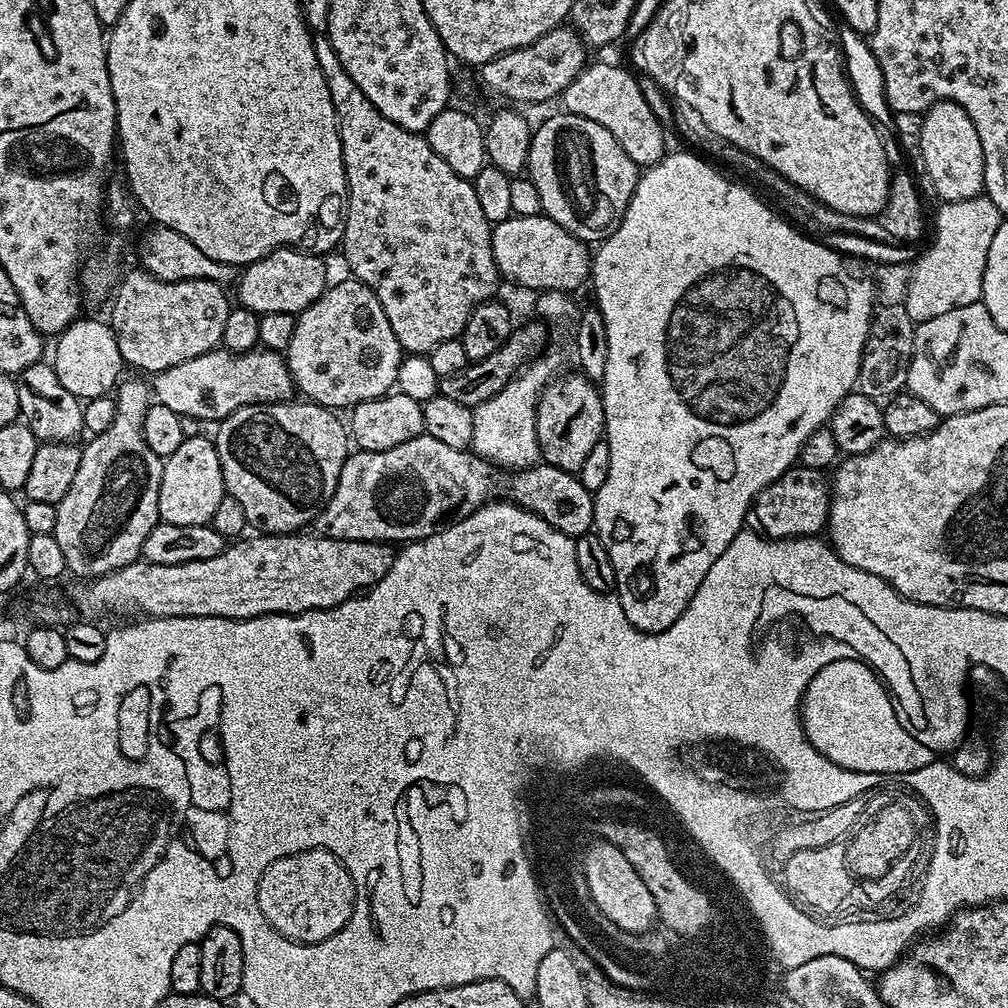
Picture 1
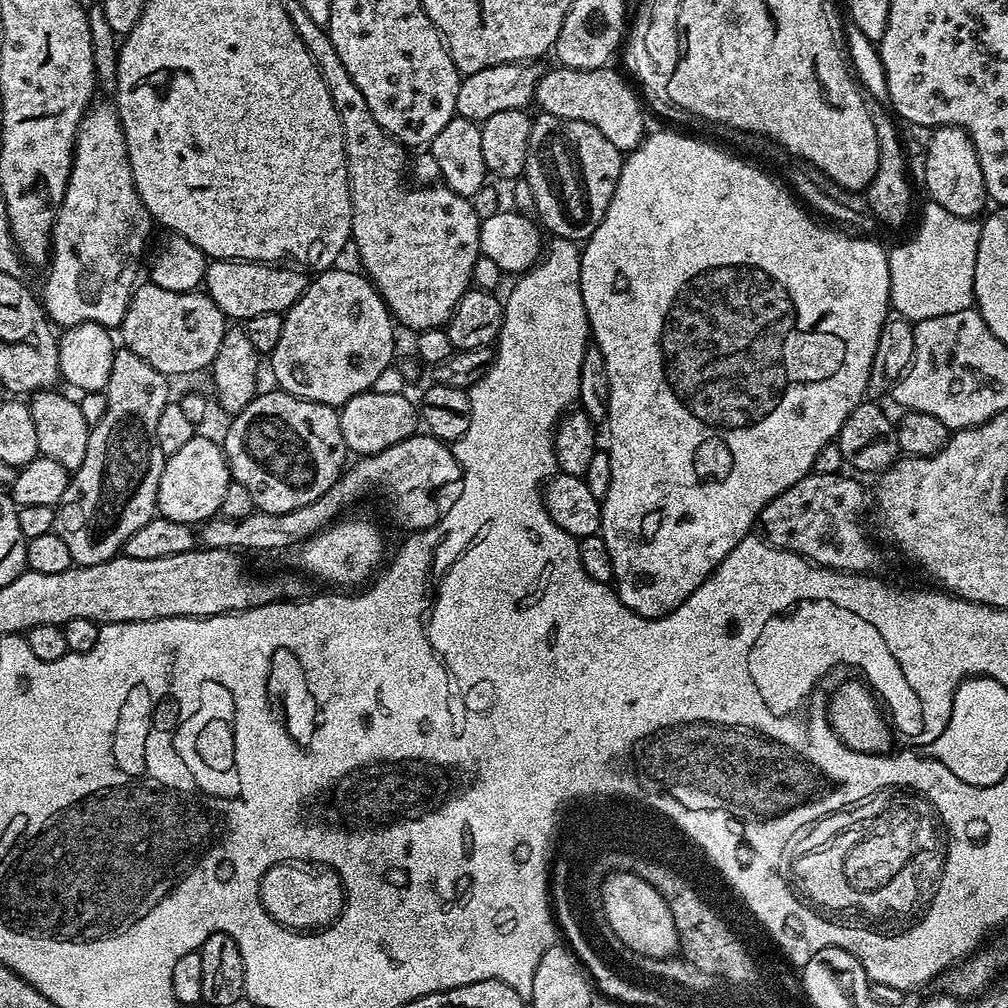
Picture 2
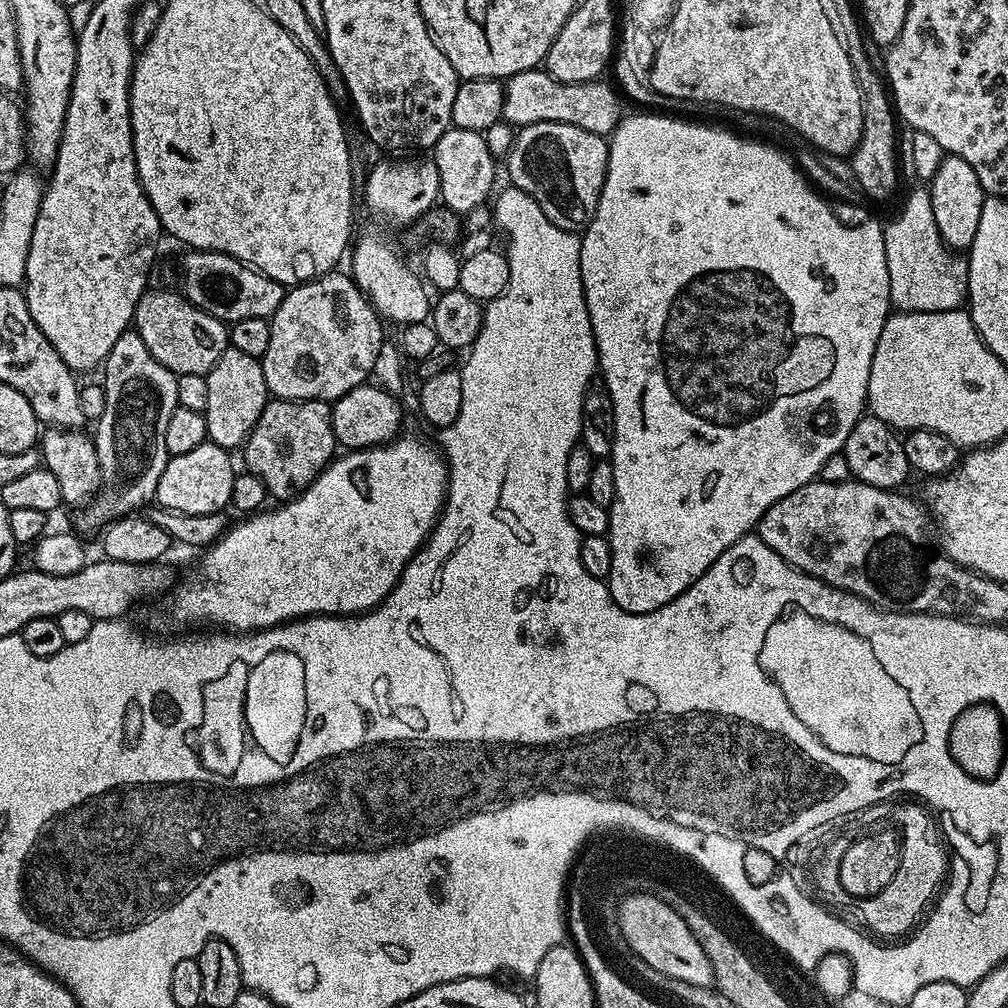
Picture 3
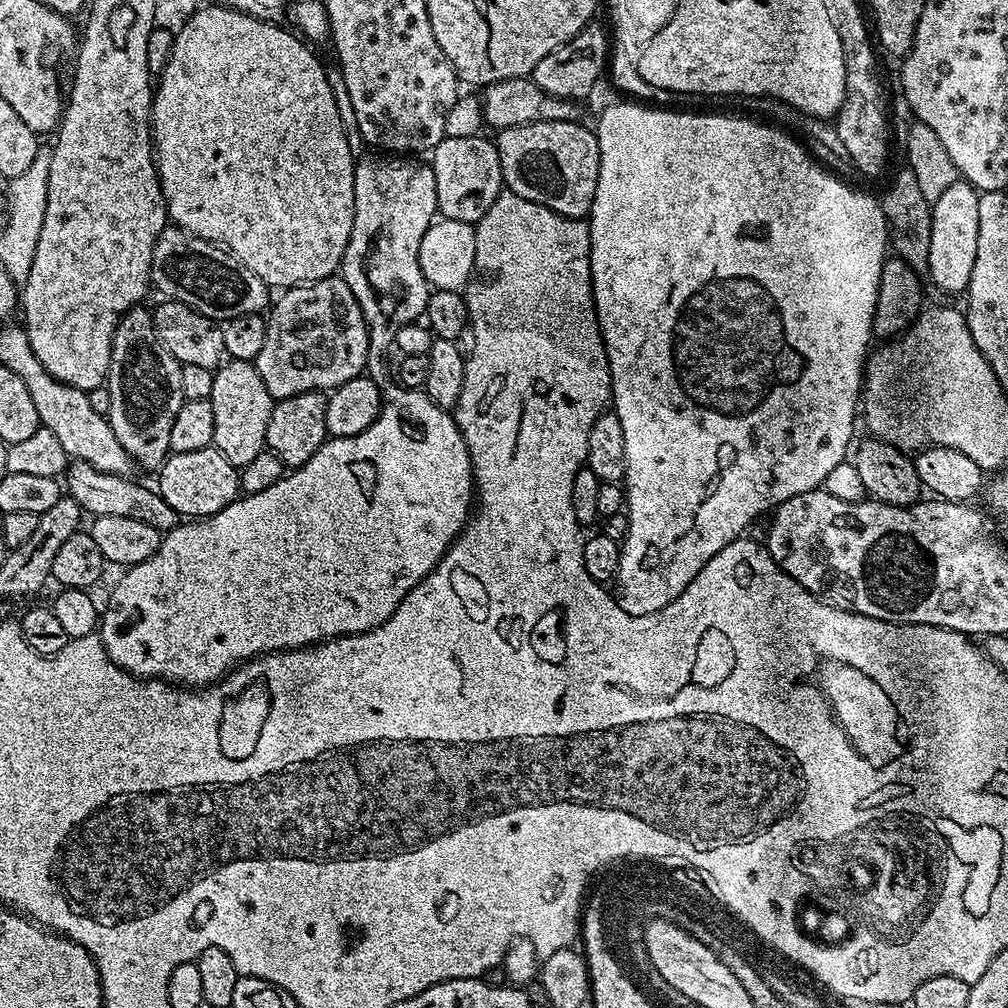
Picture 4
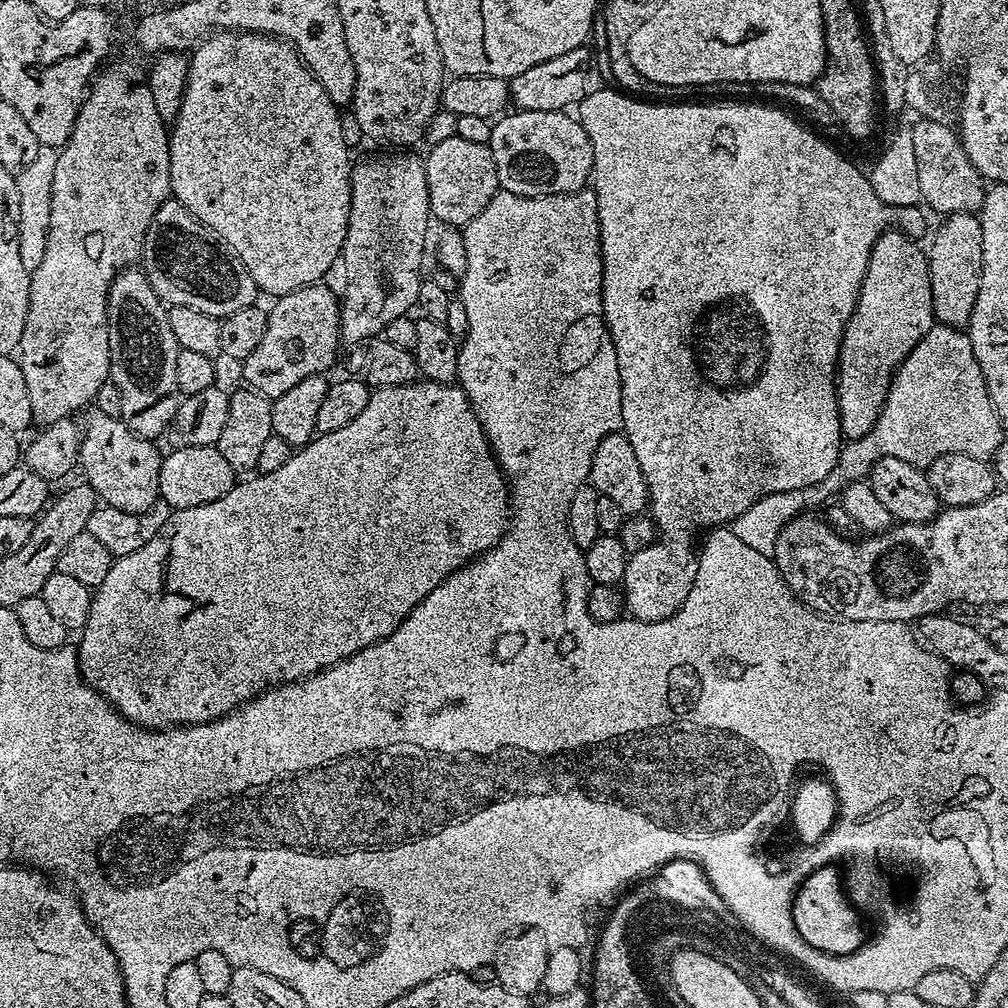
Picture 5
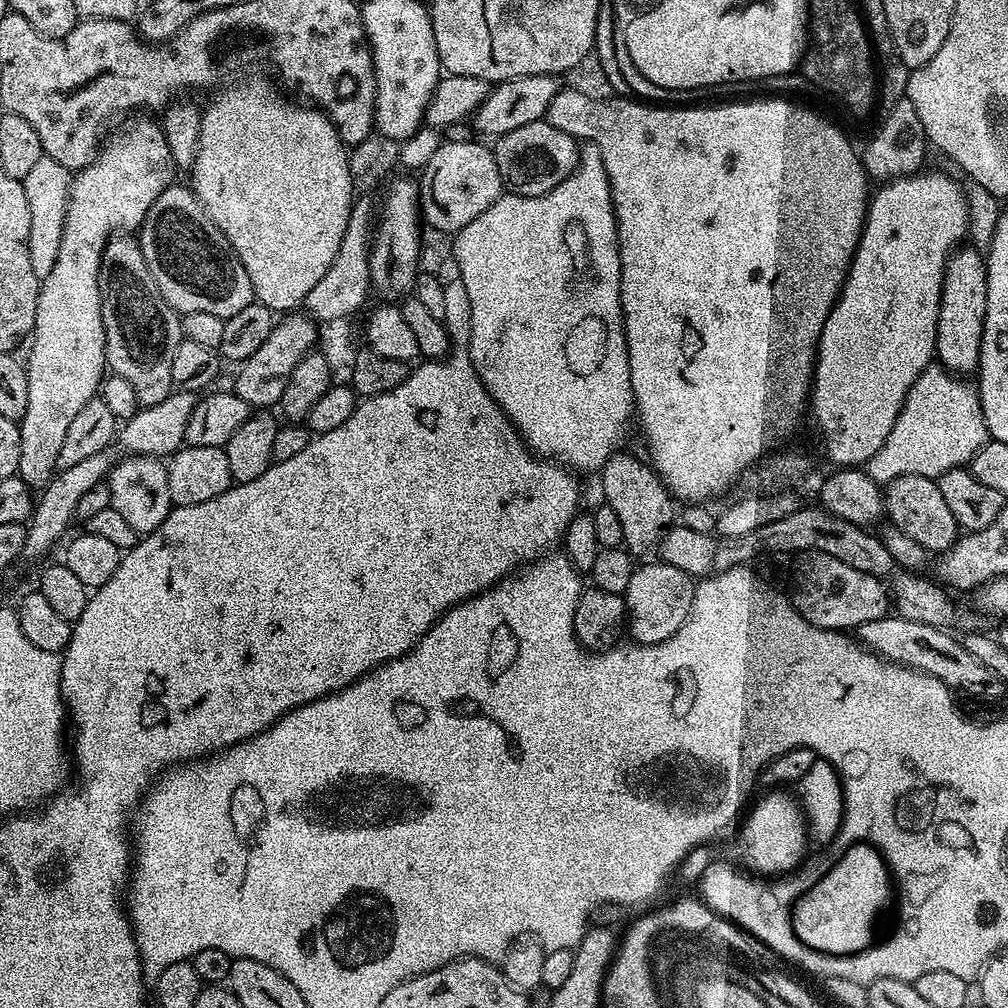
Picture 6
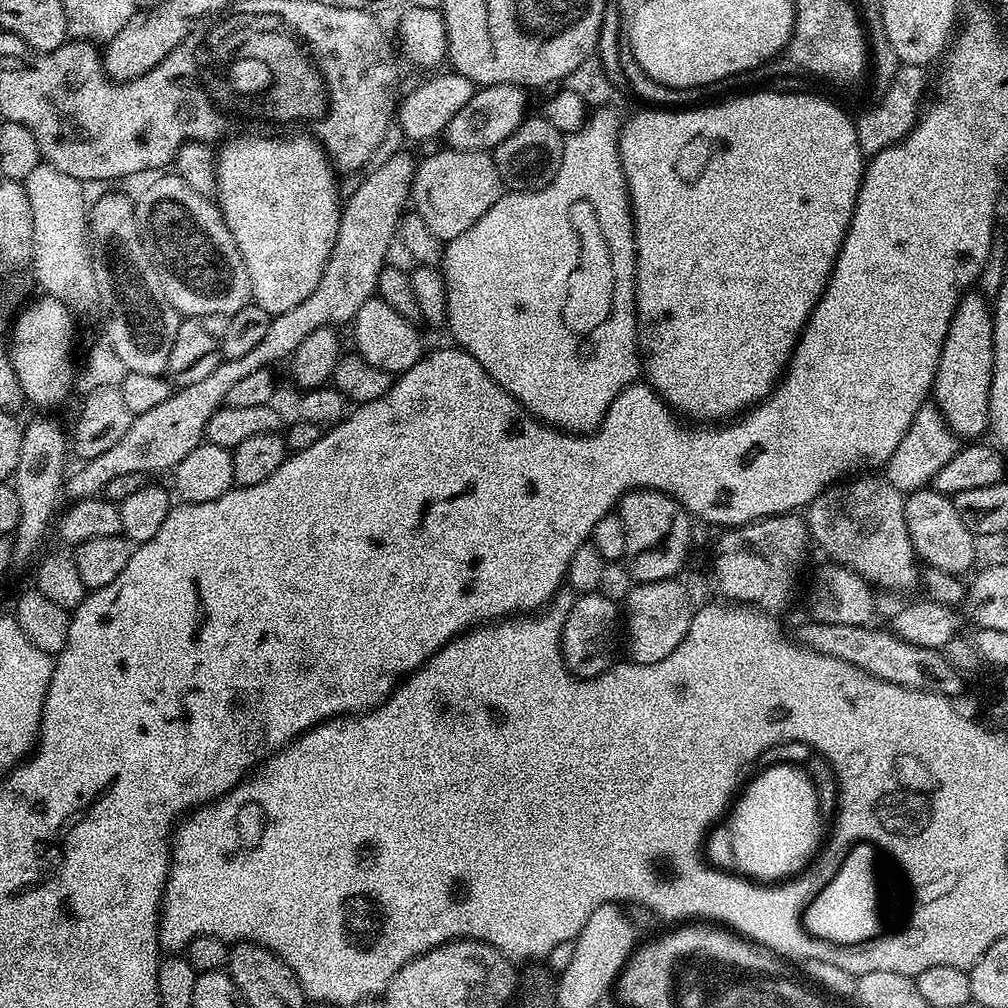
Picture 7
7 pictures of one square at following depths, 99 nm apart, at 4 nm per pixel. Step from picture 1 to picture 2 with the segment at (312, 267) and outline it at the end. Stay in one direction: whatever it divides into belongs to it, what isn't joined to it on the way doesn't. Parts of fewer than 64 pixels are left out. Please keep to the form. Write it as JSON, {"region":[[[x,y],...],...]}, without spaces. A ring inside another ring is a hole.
{"region":[[[212,260],[205,270],[202,288],[224,317],[232,322],[243,322],[258,314],[287,312],[308,287],[309,277],[303,274],[292,266],[269,266],[251,260]]]}

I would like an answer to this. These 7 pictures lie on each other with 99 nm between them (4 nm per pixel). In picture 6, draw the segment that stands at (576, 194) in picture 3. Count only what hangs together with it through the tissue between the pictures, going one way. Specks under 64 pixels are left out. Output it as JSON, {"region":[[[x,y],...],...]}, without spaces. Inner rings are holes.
{"region":[[[547,119],[518,126],[518,130],[510,130],[510,134],[499,137],[494,144],[498,174],[505,189],[517,196],[541,196],[554,190],[576,169],[580,150],[576,137],[558,130],[558,126],[550,126]]]}

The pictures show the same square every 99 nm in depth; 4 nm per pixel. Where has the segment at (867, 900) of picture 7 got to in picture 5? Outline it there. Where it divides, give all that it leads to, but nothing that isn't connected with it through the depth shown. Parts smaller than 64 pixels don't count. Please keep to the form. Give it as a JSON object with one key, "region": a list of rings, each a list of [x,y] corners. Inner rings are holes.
{"region":[[[816,870],[814,874],[805,876],[805,880],[796,889],[792,897],[791,920],[793,921],[793,931],[796,933],[797,941],[803,941],[807,948],[812,951],[832,958],[830,954],[840,952],[840,950],[856,950],[858,948],[858,932],[864,932],[864,918],[860,910],[860,902],[856,902],[852,911],[852,898],[848,898],[844,891],[838,886],[838,876],[834,876],[832,870]]]}

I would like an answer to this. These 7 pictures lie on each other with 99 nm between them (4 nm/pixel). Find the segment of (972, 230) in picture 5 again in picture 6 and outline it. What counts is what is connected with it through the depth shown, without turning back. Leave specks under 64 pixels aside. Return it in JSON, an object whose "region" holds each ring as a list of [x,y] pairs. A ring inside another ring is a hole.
{"region":[[[961,246],[949,256],[940,295],[935,359],[953,374],[975,373],[979,369],[987,285],[988,265],[983,251],[977,251],[972,246]]]}

